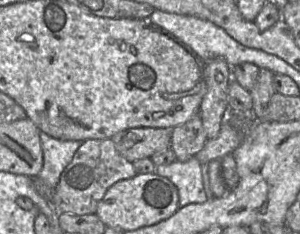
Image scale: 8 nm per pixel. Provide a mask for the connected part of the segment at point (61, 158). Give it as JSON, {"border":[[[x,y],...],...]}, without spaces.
{"border":[[[40,131],[43,166],[38,176],[50,187],[56,188],[60,175],[84,141],[58,140]]]}

